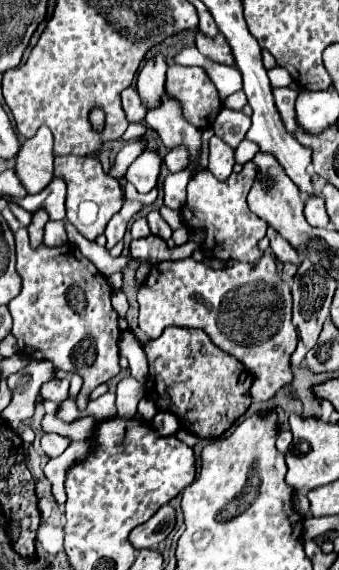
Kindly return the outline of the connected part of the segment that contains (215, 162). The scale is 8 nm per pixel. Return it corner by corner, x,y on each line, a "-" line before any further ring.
213,136
209,142
209,170
217,180
225,180
235,166
235,148
227,146
219,136

